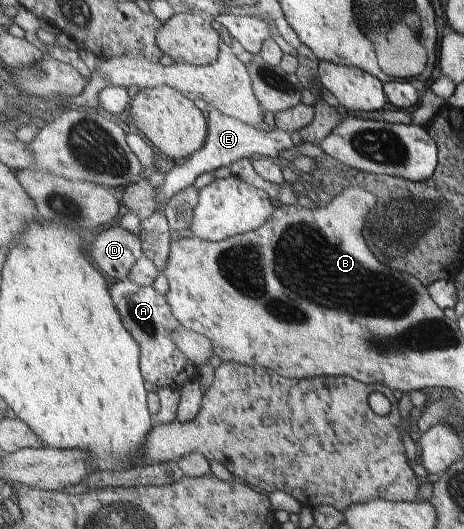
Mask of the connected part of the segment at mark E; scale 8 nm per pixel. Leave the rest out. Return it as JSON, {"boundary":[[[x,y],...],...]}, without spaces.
{"boundary":[[[210,107],[207,110],[208,116],[208,134],[205,145],[196,151],[182,165],[175,166],[171,169],[165,179],[163,185],[158,187],[157,203],[158,209],[168,204],[168,201],[182,189],[193,185],[197,181],[199,175],[219,169],[219,167],[229,166],[231,163],[239,161],[244,157],[255,157],[255,155],[279,157],[283,149],[293,147],[291,134],[284,132],[281,128],[275,127],[270,132],[263,132],[255,129],[254,126],[246,124],[240,119],[233,116],[225,115],[216,107]]]}

